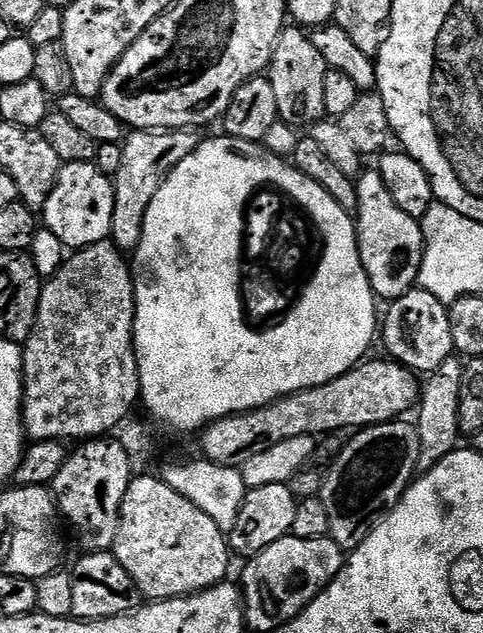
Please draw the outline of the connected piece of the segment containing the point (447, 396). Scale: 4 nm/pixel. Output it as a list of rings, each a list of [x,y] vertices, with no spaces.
[[[453,355],[446,359],[446,363],[442,363],[442,367],[423,378],[418,408],[414,413],[414,424],[420,440],[416,467],[421,474],[429,473],[439,461],[446,459],[446,455],[456,452],[461,444],[460,396],[464,366],[465,362],[459,356]]]

